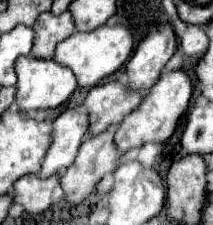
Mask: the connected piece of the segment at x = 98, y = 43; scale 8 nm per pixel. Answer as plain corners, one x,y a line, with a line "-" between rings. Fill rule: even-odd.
104,24
92,32
74,32
72,36
68,36
68,40
62,40
56,48
54,60
60,62
62,66
68,66
74,72
78,86
96,86
100,80
114,74
130,58
132,50
134,36
126,26

